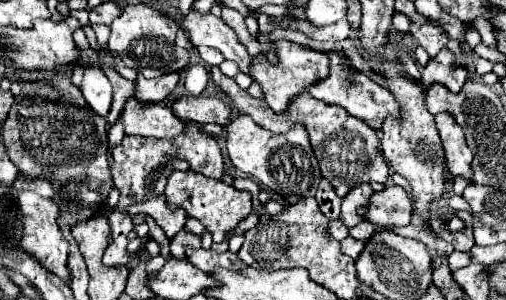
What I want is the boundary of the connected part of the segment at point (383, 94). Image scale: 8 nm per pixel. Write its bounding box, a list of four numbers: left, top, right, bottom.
[309,52,401,130]

